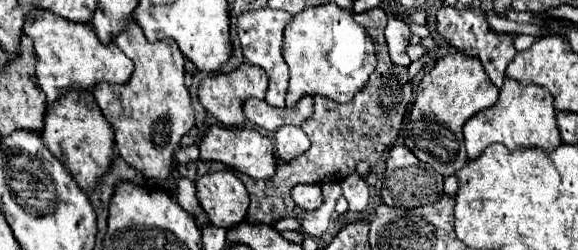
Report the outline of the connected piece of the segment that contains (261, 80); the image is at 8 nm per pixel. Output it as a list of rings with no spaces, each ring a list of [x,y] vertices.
[[[241,64],[239,68],[227,74],[205,76],[199,84],[199,102],[223,126],[239,126],[245,122],[245,116],[241,110],[243,100],[245,98],[265,98],[265,86],[267,86],[267,74],[263,68],[253,66],[253,64]]]

